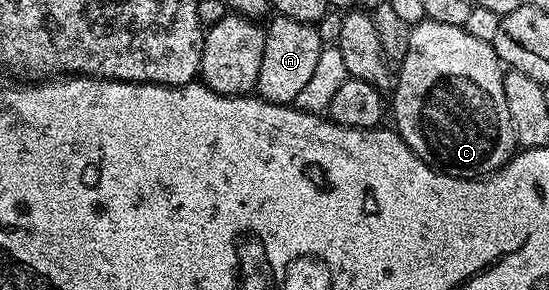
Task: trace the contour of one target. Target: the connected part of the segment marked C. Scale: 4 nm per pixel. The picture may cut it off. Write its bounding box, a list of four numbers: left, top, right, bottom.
[391,20,518,178]

